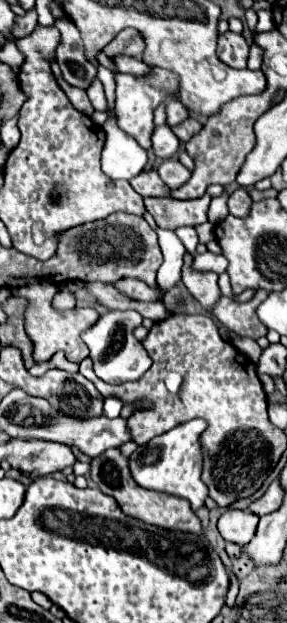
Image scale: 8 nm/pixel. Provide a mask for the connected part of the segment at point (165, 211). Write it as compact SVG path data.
M210 194L196 200L174 200L174 198L144 198L146 210L154 216L160 228L176 230L180 226L198 226L208 222Z

